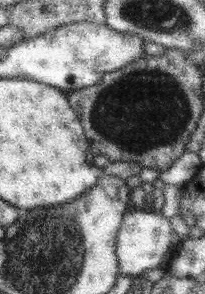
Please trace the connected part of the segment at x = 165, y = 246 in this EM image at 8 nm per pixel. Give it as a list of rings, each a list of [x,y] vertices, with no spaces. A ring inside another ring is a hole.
[[[131,207],[117,229],[115,252],[119,275],[140,277],[142,271],[158,266],[161,260],[172,251],[170,244],[172,229],[168,218],[163,217],[156,209],[135,209]]]

